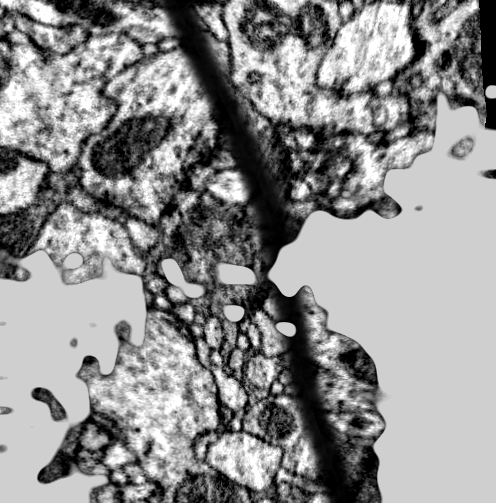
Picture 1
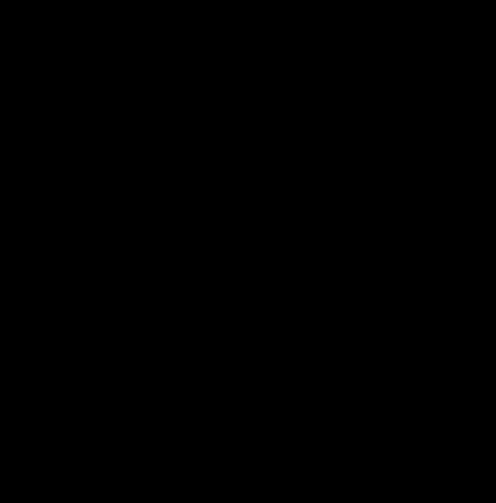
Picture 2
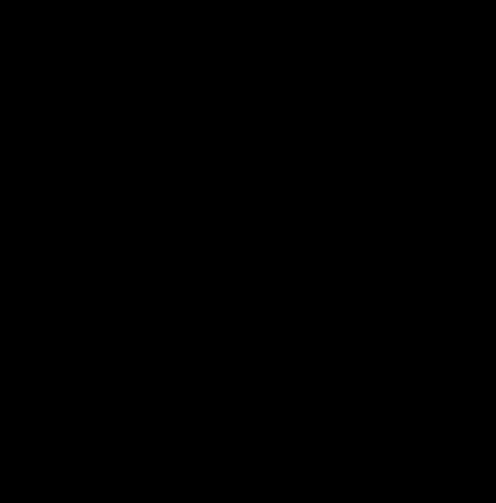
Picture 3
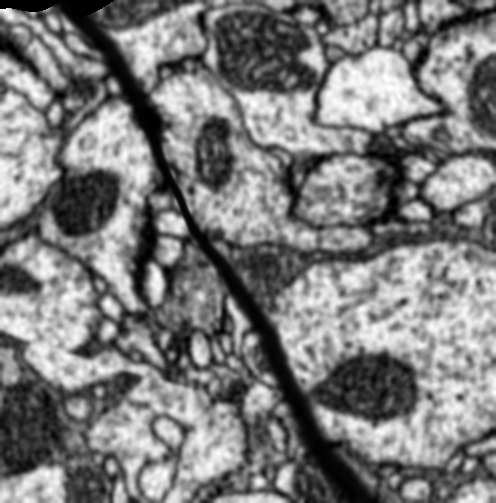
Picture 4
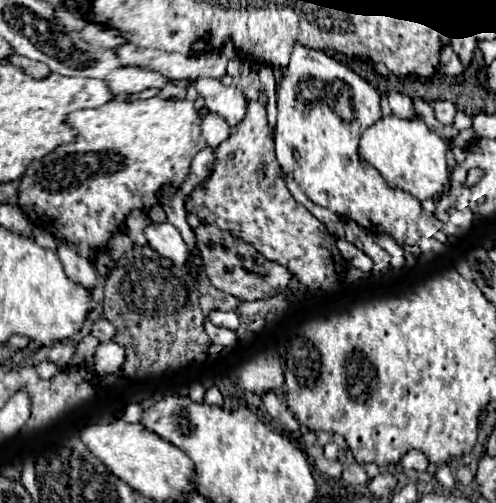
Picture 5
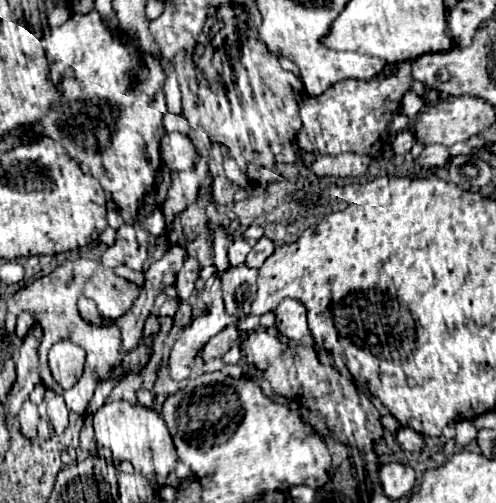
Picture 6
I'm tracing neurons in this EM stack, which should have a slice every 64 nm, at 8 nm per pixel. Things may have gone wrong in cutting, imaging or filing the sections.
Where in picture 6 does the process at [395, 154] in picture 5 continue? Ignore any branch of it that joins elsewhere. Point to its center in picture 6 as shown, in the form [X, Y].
[391, 19]

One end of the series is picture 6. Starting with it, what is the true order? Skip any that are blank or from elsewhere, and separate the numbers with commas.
6, 4, 1, 5

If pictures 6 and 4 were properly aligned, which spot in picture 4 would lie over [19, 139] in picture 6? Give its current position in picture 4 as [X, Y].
[6, 234]

